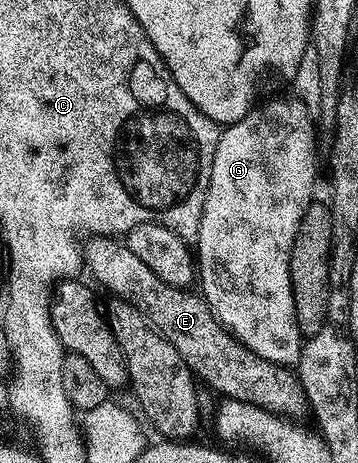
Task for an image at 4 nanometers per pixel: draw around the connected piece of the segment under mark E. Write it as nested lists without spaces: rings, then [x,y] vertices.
[[[89,237],[83,243],[83,263],[99,282],[103,283],[109,290],[113,291],[118,298],[124,299],[143,313],[147,322],[160,333],[164,339],[171,341],[183,357],[183,361],[193,371],[194,376],[202,384],[206,383],[213,391],[218,391],[218,396],[243,401],[251,405],[259,405],[269,411],[280,412],[285,415],[293,415],[295,411],[302,411],[306,408],[305,394],[301,388],[301,382],[298,381],[296,374],[288,367],[280,367],[277,363],[267,361],[259,357],[251,349],[247,349],[231,332],[221,326],[221,322],[211,313],[211,309],[205,304],[204,298],[200,294],[194,293],[189,289],[182,289],[175,285],[167,285],[131,249],[121,241],[113,237]]]

